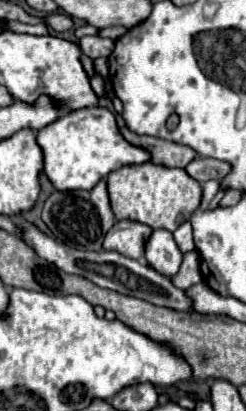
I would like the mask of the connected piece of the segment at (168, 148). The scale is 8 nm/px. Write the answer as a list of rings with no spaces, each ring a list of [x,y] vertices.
[[[116,116],[118,122],[118,130],[120,134],[134,146],[140,146],[144,150],[150,152],[150,162],[154,164],[162,164],[166,168],[184,168],[188,162],[192,162],[196,158],[196,152],[188,146],[182,144],[174,144],[162,138],[154,138],[154,136],[138,136],[132,130],[126,128],[124,120],[120,116]]]

